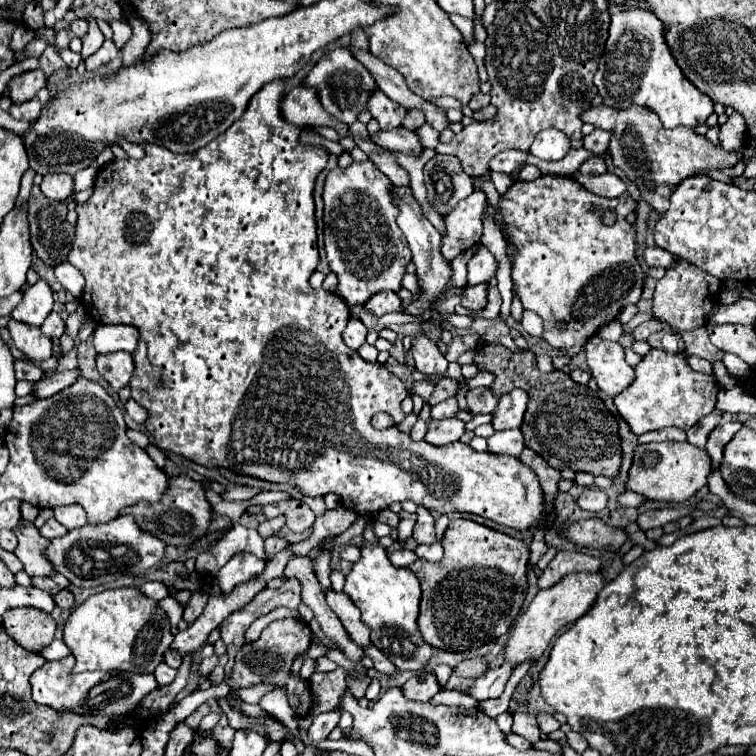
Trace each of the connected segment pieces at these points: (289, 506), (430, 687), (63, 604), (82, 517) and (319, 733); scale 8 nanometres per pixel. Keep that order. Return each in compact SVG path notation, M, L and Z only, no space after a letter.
M288 500L288 502L278 502L278 504L264 504L262 506L262 514L266 518L274 518L278 514L284 514L286 522L288 522L288 528L294 530L294 532L304 532L314 522L314 512L308 508L306 502L300 502L300 500Z
M416 674L404 684L404 694L410 700L428 702L440 690L436 674Z
M60 590L60 592L54 594L54 602L56 602L56 606L60 606L60 608L72 608L72 604L74 604L74 594L72 594L70 590Z
M70 504L70 506L60 506L60 508L54 508L54 518L66 526L68 530L74 530L74 528L80 528L84 524L88 524L86 520L86 512L80 504Z
M338 709L323 712L314 716L314 722L308 730L308 738L314 740L314 742L322 742L328 738L328 734L338 726L338 720L340 720L341 714Z

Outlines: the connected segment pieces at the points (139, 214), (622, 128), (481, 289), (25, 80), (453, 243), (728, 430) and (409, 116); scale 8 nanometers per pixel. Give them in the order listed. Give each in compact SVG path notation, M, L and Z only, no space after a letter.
M274 80L272 84L264 84L264 88L252 96L244 116L236 120L224 134L212 140L208 146L194 154L174 154L168 148L160 148L156 144L142 144L144 158L134 160L112 160L98 170L94 182L94 194L82 206L76 206L78 222L76 234L72 240L72 248L68 254L68 262L80 270L86 280L86 288L82 292L82 306L86 314L98 324L132 324L140 330L140 342L134 350L136 370L130 382L132 398L148 410L146 430L154 438L154 444L162 450L170 450L188 460L212 466L232 468L236 472L258 476L270 482L288 482L298 486L304 496L324 496L334 492L342 498L342 506L356 514L376 514L388 508L392 502L412 500L418 506L424 506L430 512L450 514L450 512L472 512L480 514L492 522L528 530L538 524L544 508L542 488L538 484L536 474L524 466L514 456L494 456L492 452L478 452L470 444L456 442L444 448L436 448L428 442L414 442L410 434L400 432L398 428L376 430L370 420L376 412L388 412L396 422L404 420L404 412L400 402L408 396L406 386L398 376L386 370L386 366L378 362L366 362L352 352L344 340L342 332L350 320L350 308L340 300L338 294L326 290L312 290L308 280L316 270L320 256L316 244L316 206L314 206L314 184L318 174L328 164L328 150L312 148L310 144L298 144L300 132L304 128L288 124L280 112L280 102L284 96L284 80Z
M600 106L586 110L582 114L582 120L594 124L596 128L604 128L612 134L608 152L612 156L614 166L622 168L624 174L640 186L642 198L658 214L664 214L668 210L674 184L680 184L692 174L734 166L736 160L742 156L742 150L728 152L720 146L714 146L706 136L696 134L690 128L664 128L656 112L652 112L650 108L630 106L626 110L614 110L608 106Z
M488 284L464 286L462 288L462 306L468 310L482 310L486 306L486 294L488 294Z
M30 70L30 72L24 72L20 76L14 76L8 84L12 102L22 104L22 102L36 98L38 90L46 88L46 82L48 82L48 78L42 70Z
M472 192L466 200L462 200L456 210L452 210L448 216L444 216L448 236L444 236L442 242L442 254L452 260L458 254L462 254L468 248L474 248L484 230L484 212L486 212L488 200L484 192Z
M730 422L730 424L720 424L716 426L710 436L708 436L708 442L706 442L706 452L710 454L712 458L712 464L714 468L718 470L720 464L722 464L722 450L724 446L732 440L732 436L742 428L740 422Z
M408 110L401 126L410 131L416 131L425 123L423 112L420 110Z

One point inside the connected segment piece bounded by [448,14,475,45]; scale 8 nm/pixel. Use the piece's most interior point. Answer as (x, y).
(465, 25)

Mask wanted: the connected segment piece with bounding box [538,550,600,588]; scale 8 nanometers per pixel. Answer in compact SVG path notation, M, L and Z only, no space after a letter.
M560 550L556 558L548 564L544 574L538 578L540 588L550 588L556 584L562 576L572 572L598 572L600 570L600 558L578 552L578 550Z

